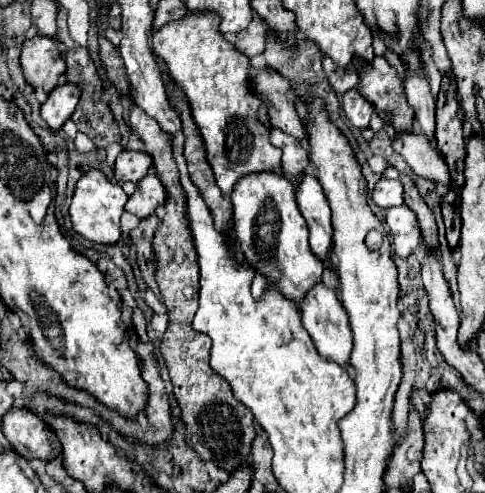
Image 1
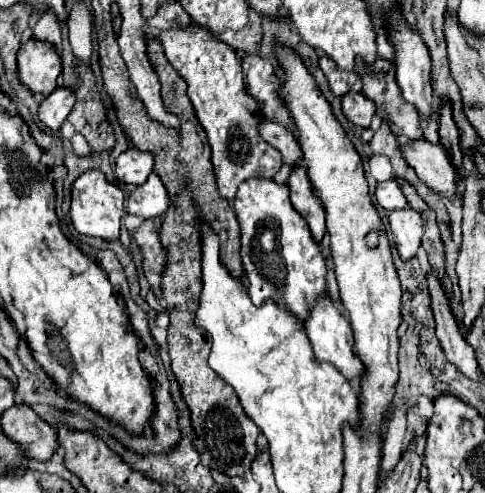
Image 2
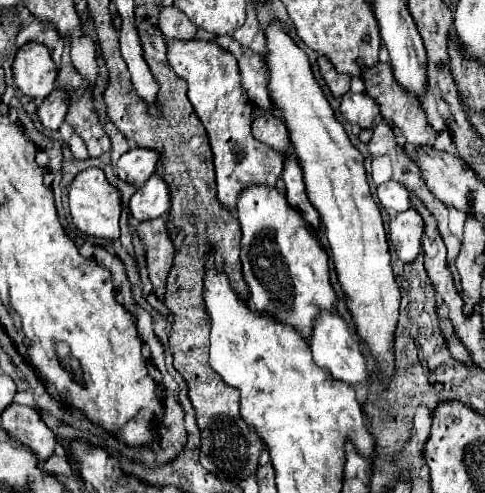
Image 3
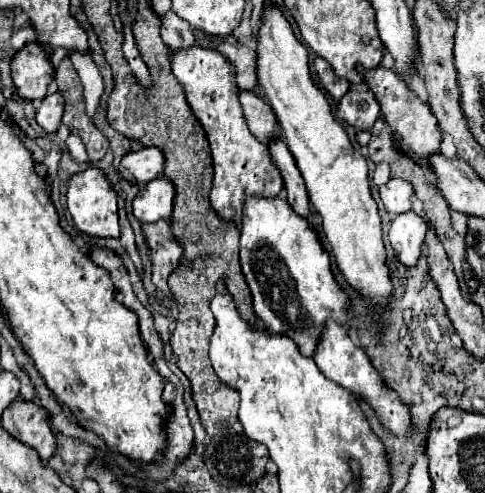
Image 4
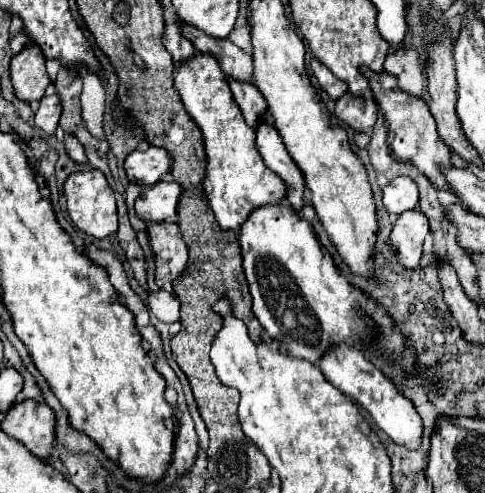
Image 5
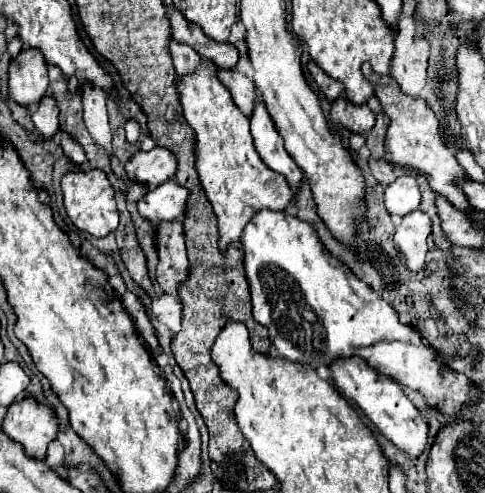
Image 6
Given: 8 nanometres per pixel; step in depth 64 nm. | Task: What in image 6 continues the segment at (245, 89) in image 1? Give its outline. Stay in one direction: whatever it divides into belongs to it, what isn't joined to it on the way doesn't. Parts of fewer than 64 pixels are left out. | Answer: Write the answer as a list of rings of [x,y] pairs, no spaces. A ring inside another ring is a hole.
[[[204,62],[194,74],[178,80],[180,102],[184,118],[196,136],[196,168],[202,188],[218,218],[218,248],[226,252],[232,242],[238,242],[244,226],[260,210],[286,210],[294,200],[282,174],[272,172],[258,156],[252,136],[250,120],[236,108],[228,88],[216,78],[216,64]]]

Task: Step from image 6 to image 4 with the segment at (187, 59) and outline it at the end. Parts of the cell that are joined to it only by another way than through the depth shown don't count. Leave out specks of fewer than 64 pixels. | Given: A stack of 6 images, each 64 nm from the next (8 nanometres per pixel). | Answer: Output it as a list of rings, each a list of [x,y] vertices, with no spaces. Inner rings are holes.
[[[166,12],[162,16],[162,40],[164,44],[170,48],[170,52],[176,52],[176,50],[186,50],[190,46],[196,44],[194,40],[194,28],[182,20],[176,12]]]

